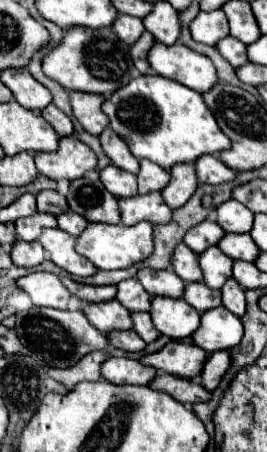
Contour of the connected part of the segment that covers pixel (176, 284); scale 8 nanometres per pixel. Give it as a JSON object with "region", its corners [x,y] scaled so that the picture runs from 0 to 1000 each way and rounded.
{"region":[[[536,593],[513,606],[521,624],[566,655],[625,655],[625,659],[678,659],[693,646],[693,624],[648,597],[558,597]]]}

